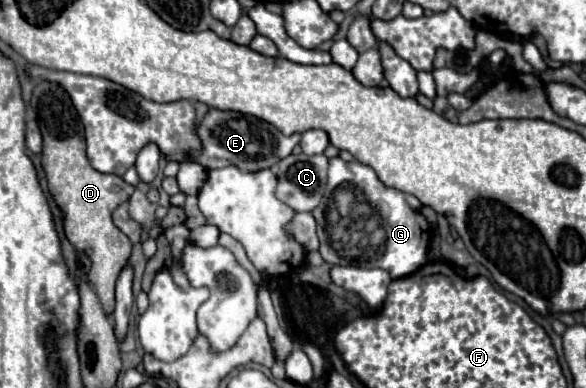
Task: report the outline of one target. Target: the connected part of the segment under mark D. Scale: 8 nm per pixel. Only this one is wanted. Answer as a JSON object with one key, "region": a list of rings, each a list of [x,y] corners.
{"region":[[[45,79],[37,81],[29,103],[35,115],[41,117],[39,127],[43,133],[43,169],[47,175],[49,191],[65,215],[65,235],[77,251],[85,251],[89,255],[89,281],[93,283],[105,313],[111,315],[115,309],[115,279],[133,251],[131,239],[115,227],[111,215],[131,197],[135,187],[117,175],[105,175],[91,167],[85,155],[83,123],[75,105],[71,103],[71,97],[59,83]]]}

